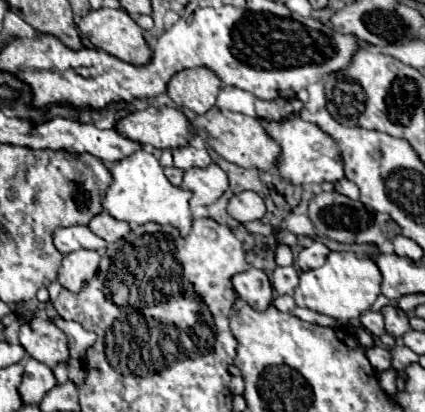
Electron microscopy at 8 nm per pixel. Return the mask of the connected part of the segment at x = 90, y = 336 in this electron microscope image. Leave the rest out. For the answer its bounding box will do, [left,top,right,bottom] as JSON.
[50,316,96,360]

